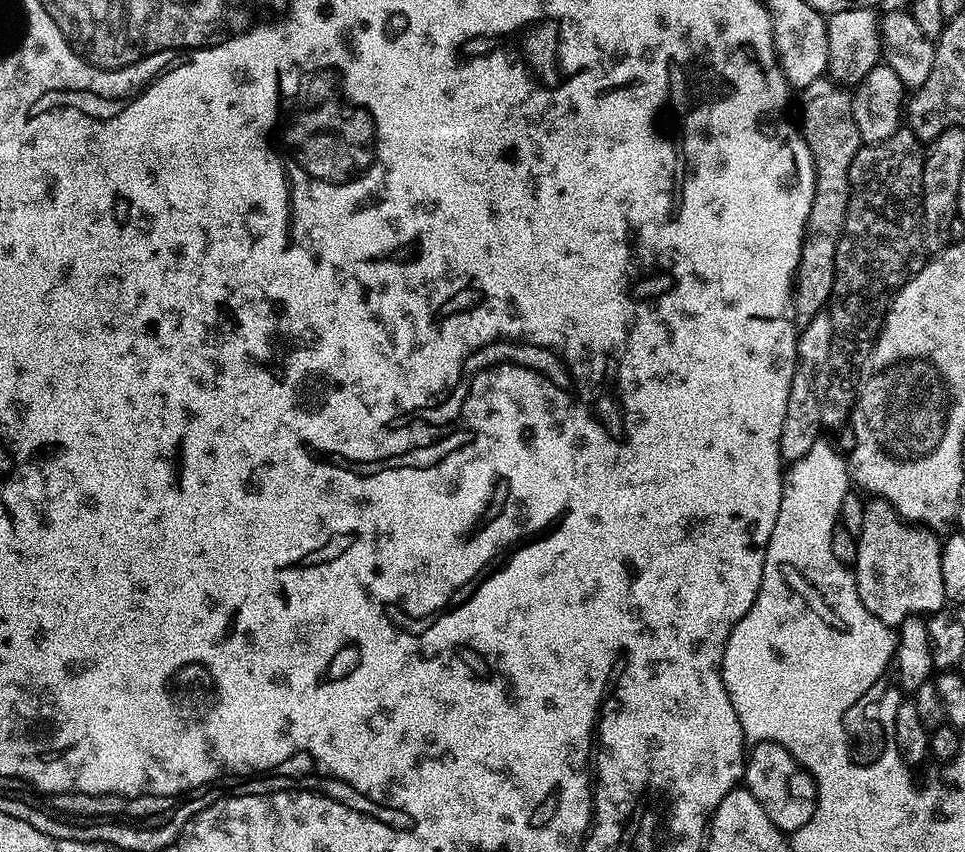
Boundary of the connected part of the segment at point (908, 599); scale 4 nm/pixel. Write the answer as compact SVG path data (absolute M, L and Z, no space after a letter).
M884 498L874 499L878 500L869 499L864 505L864 521L860 527L859 536L855 537L854 540L854 544L856 544L854 575L856 585L860 590L860 601L881 620L892 626L899 625L914 611L920 611L924 614L938 611L946 604L941 569L941 537L936 537L928 529L931 527L905 518L892 507L888 500Z

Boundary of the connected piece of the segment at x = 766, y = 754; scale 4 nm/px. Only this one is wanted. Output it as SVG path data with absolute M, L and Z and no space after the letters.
M771 738L747 741L743 783L748 792L758 798L770 822L774 822L774 826L778 826L785 834L797 832L801 835L805 830L810 830L813 818L821 811L823 804L820 803L820 780L814 781L813 778L817 772L816 765L804 761L802 754L794 751L794 746L781 745L779 740Z

